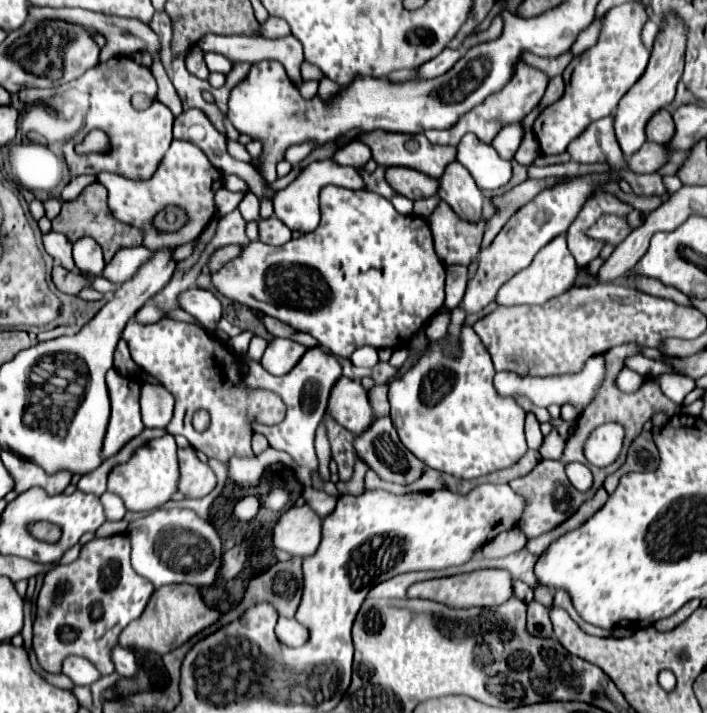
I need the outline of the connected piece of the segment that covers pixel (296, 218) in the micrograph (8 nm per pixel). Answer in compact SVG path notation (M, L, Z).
M320 160L312 162L302 170L302 174L284 190L278 190L274 196L274 214L278 220L282 220L290 230L294 232L312 232L320 224L320 190L324 186L340 186L340 188L350 188L350 190L360 190L364 188L364 182L358 174L356 168L352 166L338 166L332 160Z

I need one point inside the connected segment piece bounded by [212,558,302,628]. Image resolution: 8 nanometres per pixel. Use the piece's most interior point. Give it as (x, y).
(281, 585)

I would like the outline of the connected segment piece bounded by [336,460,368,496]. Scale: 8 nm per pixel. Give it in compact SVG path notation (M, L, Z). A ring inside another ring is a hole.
M358 460L356 472L354 472L352 480L348 480L348 482L338 482L338 484L336 484L338 492L350 494L350 496L358 496L360 492L364 492L364 472L366 472L366 468L368 468L368 466Z

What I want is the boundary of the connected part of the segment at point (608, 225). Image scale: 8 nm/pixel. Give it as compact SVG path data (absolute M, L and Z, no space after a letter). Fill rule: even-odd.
M602 214L598 218L598 222L594 226L590 226L586 230L586 236L592 240L600 240L604 244L610 246L620 246L630 234L634 232L634 228L630 226L626 216L616 216L616 214Z

